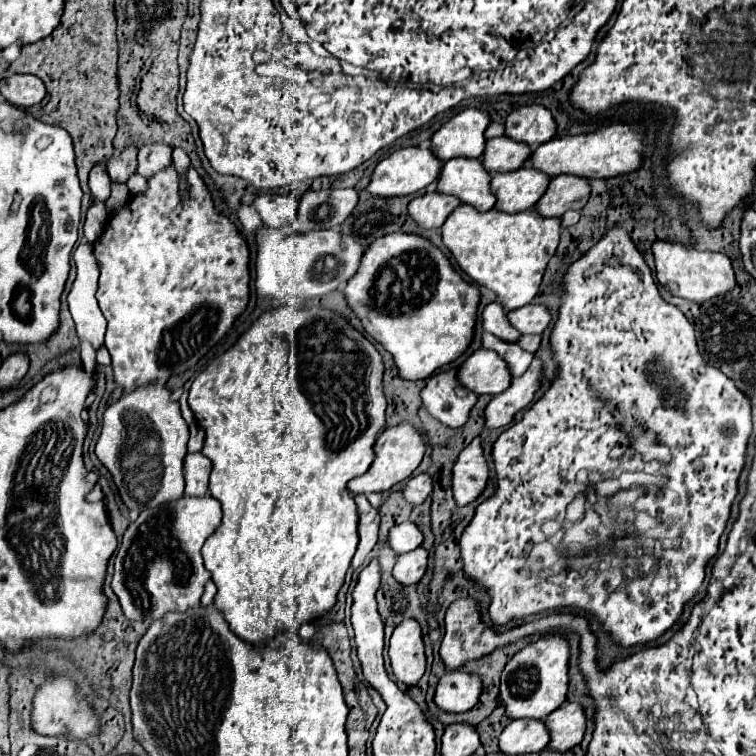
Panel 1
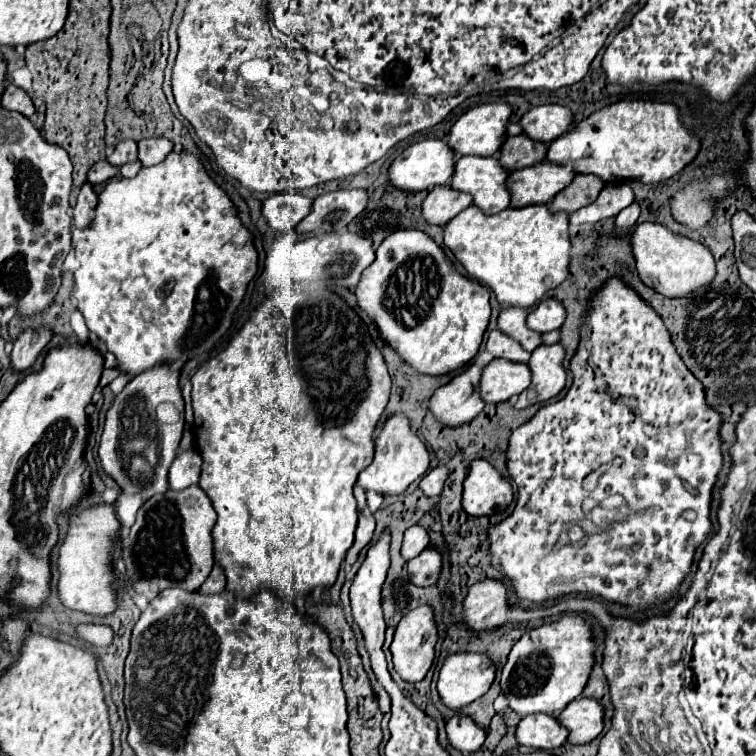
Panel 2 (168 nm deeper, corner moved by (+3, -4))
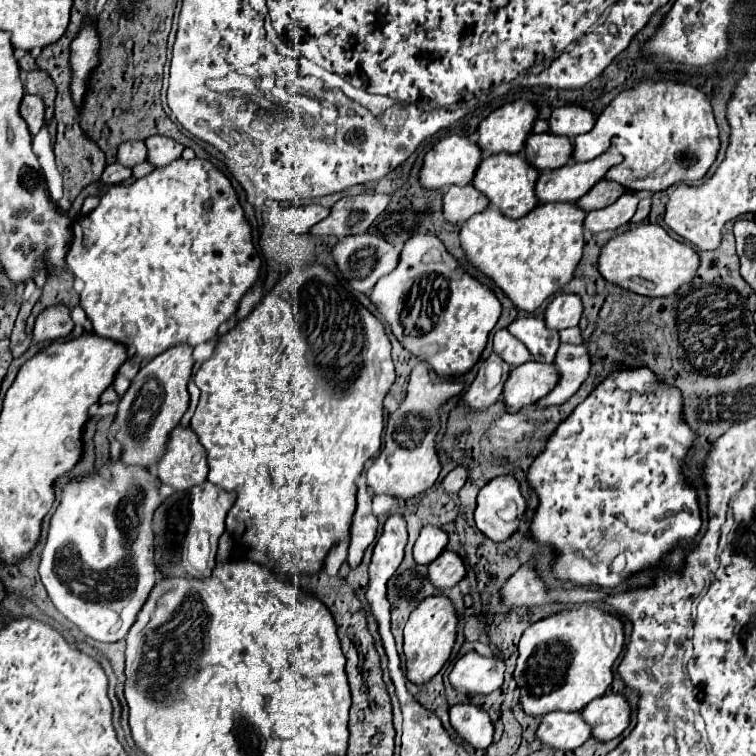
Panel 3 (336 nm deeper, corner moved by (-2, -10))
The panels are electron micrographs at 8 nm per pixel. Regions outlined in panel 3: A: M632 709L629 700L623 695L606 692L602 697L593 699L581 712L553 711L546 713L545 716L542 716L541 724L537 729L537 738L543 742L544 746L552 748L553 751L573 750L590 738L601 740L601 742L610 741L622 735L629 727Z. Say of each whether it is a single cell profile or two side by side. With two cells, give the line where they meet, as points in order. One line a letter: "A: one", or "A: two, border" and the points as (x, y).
A: two, border (581, 712), (582, 718), (591, 727), (592, 737)

